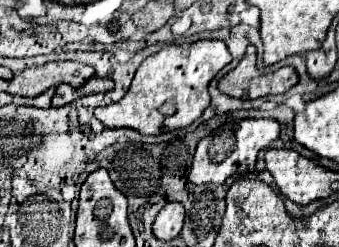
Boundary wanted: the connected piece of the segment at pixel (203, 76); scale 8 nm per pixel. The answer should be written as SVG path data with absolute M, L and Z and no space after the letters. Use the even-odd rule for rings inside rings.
M199 40L199 42L193 42L193 44L169 44L169 46L163 46L157 54L145 58L143 64L137 68L129 92L127 92L119 102L115 102L115 104L109 104L109 106L103 106L103 108L95 108L95 116L97 116L107 128L133 128L133 130L137 130L139 134L163 134L163 132L169 132L169 130L175 130L175 128L189 126L189 124L193 124L193 122L205 112L205 108L209 106L207 86L209 86L209 82L213 80L213 76L215 76L223 66L227 66L229 62L231 62L229 48L227 48L227 44L221 42L221 40ZM169 100L175 100L177 110L175 110L175 114L171 114L171 116L163 116L161 108L163 108L163 104L169 102Z

